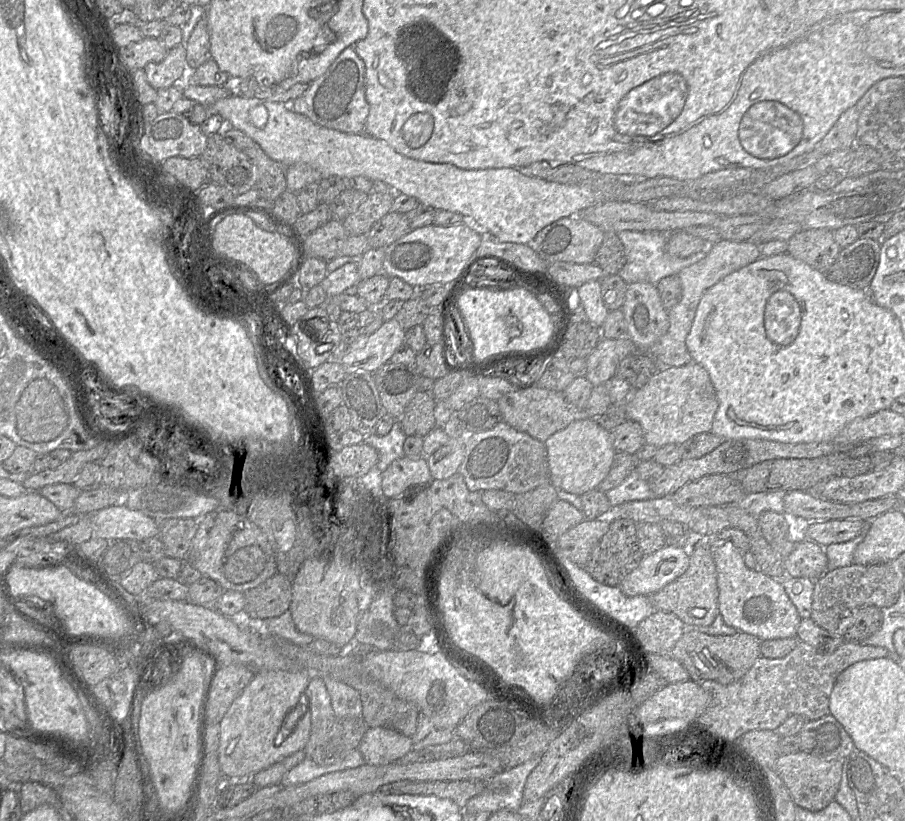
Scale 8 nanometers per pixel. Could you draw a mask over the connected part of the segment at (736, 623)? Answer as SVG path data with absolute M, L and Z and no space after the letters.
M714 539L705 540L712 541L712 553L719 590L718 607L726 625L743 633L753 635L761 641L796 637L797 628L802 619L785 592L783 585L778 582L779 580L764 575L758 568L755 570L747 568L743 560L743 552L731 542L714 542Z

